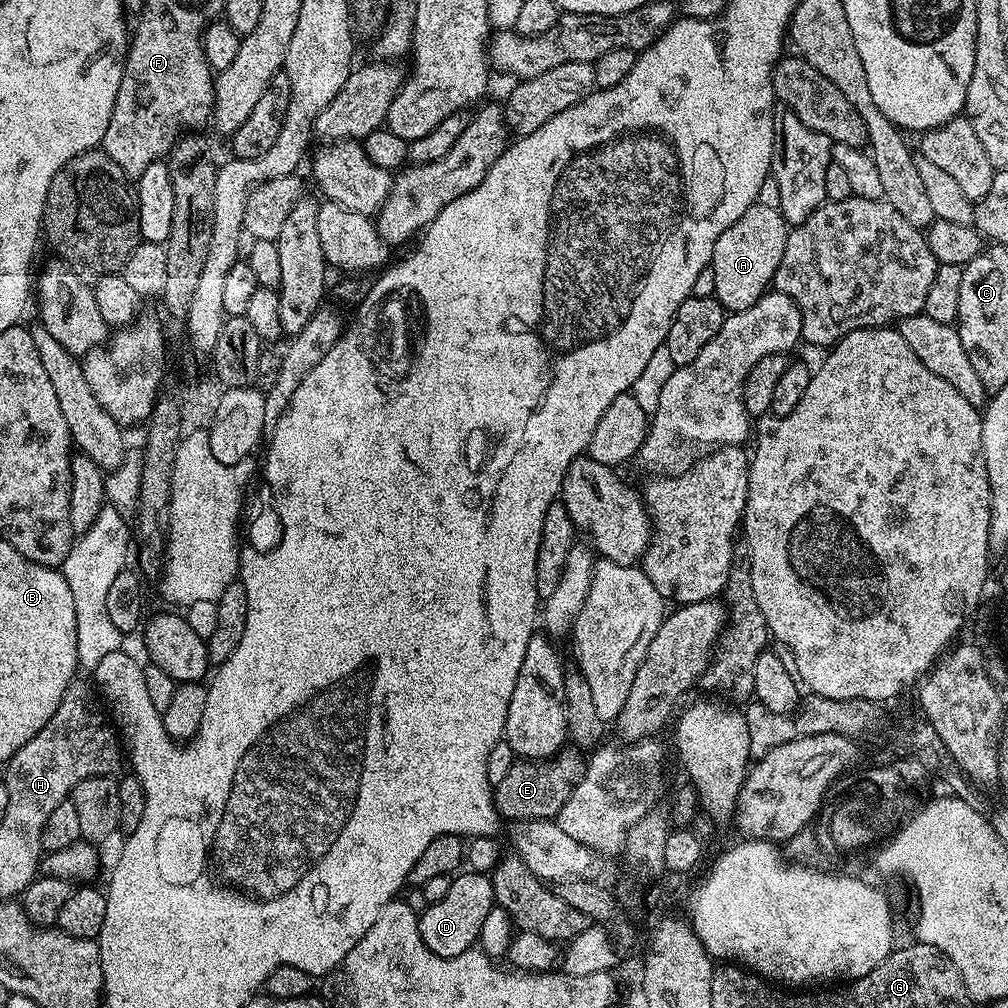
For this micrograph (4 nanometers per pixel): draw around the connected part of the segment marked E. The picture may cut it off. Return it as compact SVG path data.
M574 746L561 749L548 761L515 761L502 782L494 786L493 804L501 817L510 822L555 819L583 778L586 768L585 755Z

